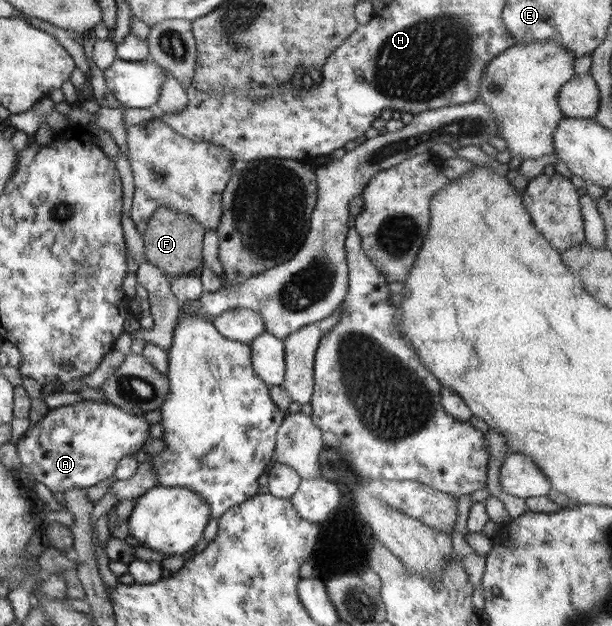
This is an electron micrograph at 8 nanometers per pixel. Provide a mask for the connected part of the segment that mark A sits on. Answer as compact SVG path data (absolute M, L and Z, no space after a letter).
M83 399L76 404L49 409L38 423L29 426L26 434L16 442L18 456L24 465L23 471L34 474L38 482L45 484L52 492L66 492L74 488L86 489L101 483L115 474L119 460L136 455L143 444L151 438L151 423L143 415L135 415L122 410L112 403Z

